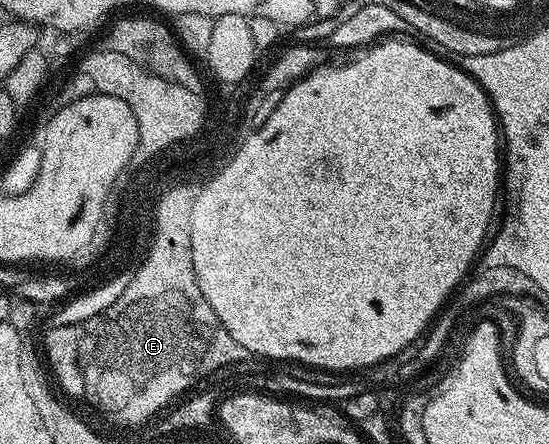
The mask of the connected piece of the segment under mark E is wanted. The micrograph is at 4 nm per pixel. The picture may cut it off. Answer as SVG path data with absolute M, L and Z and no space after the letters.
M179 188L162 200L159 211L158 240L144 268L135 268L132 282L125 287L120 298L112 302L102 313L74 325L47 327L45 363L49 371L58 375L58 384L75 401L90 397L95 404L112 412L119 419L141 420L149 416L154 408L165 403L174 392L183 388L189 393L193 384L201 385L206 377L215 375L217 368L238 364L248 356L246 348L228 334L228 330L216 318L216 310L208 306L208 298L198 285L196 270L190 264L189 221L193 207L194 192L190 188Z

